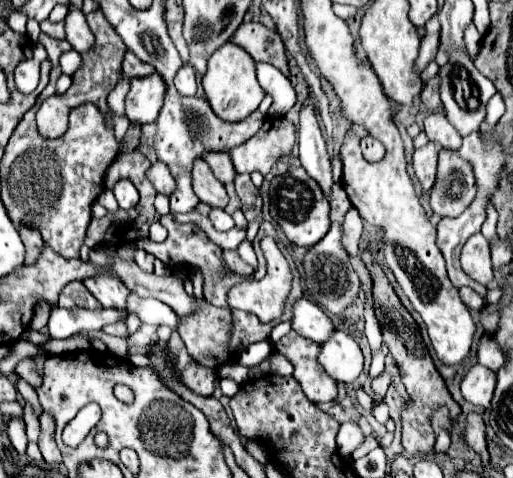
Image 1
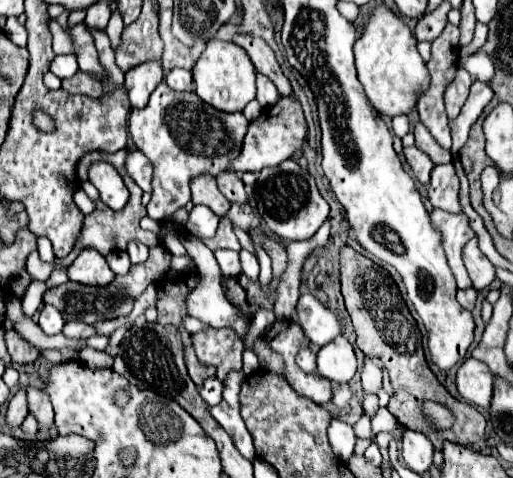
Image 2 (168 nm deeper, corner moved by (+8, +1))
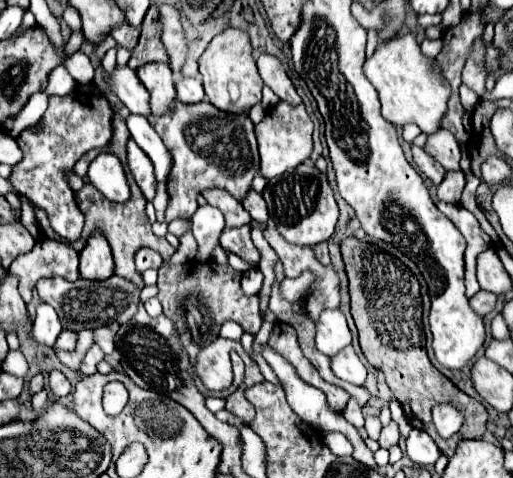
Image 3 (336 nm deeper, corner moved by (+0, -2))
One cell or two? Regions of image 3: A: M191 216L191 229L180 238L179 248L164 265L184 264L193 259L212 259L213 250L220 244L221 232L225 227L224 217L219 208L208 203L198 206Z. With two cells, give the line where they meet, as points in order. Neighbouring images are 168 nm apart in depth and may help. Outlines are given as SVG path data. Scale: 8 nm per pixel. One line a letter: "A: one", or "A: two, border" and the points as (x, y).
A: two, border (191, 228), (197, 245), (196, 258)

